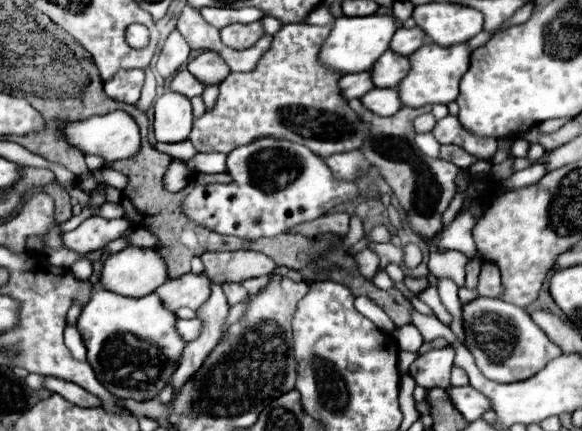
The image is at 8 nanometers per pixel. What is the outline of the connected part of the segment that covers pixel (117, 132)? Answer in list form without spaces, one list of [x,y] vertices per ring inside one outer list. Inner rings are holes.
[[[117,110],[117,112],[109,112],[105,116],[91,116],[85,122],[71,122],[65,126],[63,130],[65,138],[81,148],[85,154],[99,154],[105,158],[105,166],[113,160],[123,160],[123,158],[131,158],[137,150],[139,150],[139,126],[135,122],[135,118],[131,114],[127,114],[125,110]]]

